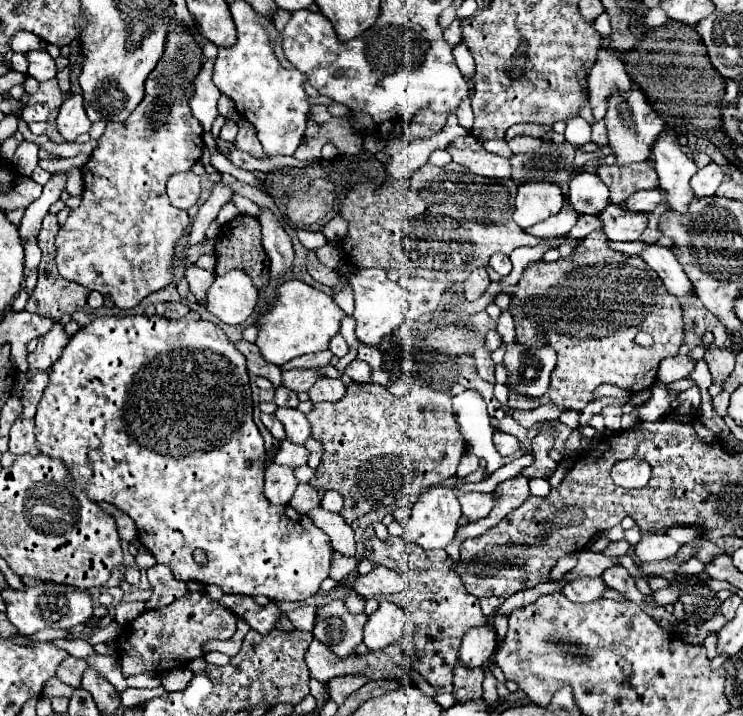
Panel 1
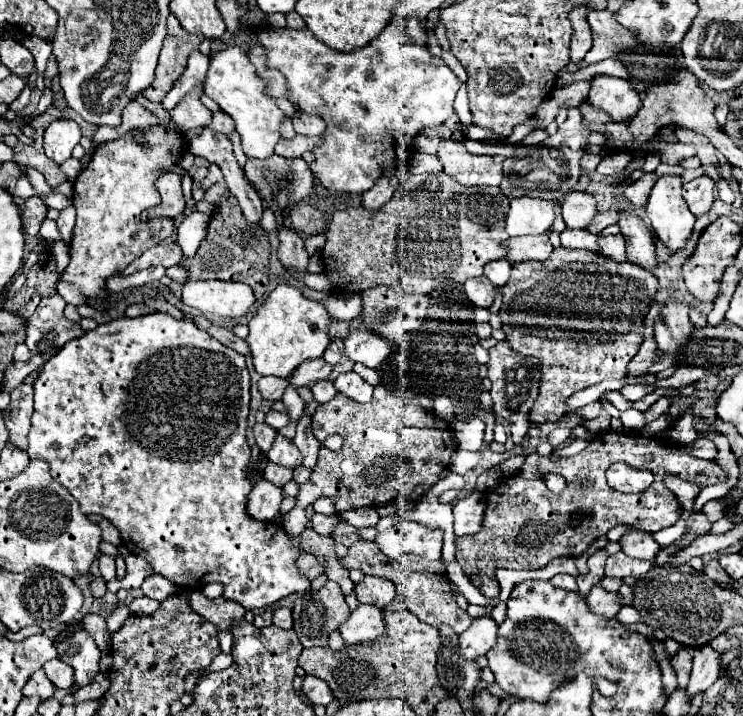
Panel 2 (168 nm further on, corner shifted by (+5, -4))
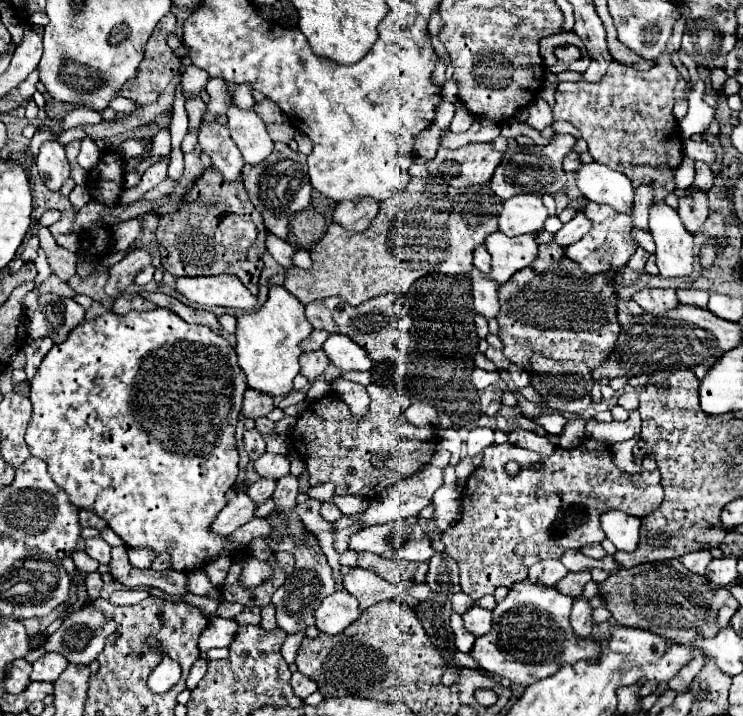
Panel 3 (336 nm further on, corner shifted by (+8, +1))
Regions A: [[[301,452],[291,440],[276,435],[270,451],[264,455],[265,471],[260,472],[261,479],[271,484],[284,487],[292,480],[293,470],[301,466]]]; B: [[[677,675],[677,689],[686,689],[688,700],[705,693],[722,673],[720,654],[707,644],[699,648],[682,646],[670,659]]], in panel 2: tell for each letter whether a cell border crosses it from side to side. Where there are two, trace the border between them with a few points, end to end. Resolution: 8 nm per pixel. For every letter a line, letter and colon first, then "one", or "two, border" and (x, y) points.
A: two, border (265, 461), (275, 462), (292, 470)
B: two, border (694, 648), (691, 668), (686, 688)

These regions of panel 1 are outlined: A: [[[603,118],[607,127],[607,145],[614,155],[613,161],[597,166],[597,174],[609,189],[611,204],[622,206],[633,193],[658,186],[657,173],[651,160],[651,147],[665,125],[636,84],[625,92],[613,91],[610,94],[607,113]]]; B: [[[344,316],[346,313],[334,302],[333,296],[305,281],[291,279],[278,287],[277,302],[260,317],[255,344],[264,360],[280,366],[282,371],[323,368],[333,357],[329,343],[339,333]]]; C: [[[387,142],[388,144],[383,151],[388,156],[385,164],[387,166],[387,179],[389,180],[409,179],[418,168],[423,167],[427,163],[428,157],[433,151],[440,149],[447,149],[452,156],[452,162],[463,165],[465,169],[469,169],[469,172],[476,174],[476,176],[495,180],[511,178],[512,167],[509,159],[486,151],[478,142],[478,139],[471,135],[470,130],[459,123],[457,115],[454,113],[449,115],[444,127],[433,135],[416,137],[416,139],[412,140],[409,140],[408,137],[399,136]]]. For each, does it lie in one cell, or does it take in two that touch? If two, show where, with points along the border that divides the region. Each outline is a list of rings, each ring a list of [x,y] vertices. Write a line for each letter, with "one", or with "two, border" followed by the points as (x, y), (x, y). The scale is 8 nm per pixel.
A: two, border (650, 158), (648, 157), (640, 161), (629, 161), (622, 165), (613, 161)
B: two, border (328, 350), (325, 349), (296, 356), (280, 366)
C: two, border (470, 135), (455, 138), (447, 148)

